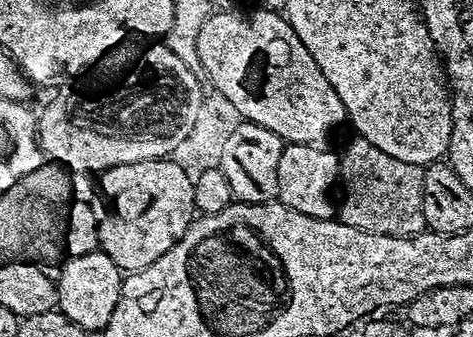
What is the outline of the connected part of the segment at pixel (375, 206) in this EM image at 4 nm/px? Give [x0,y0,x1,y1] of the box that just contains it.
[339,137,426,238]

